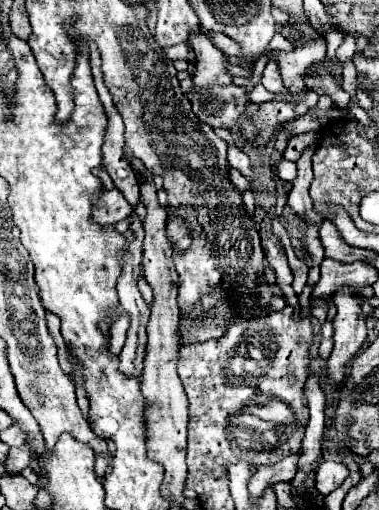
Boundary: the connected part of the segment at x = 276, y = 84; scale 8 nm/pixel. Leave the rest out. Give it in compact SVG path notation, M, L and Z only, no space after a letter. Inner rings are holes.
M274 60L266 64L264 74L262 74L262 84L270 92L278 92L278 94L284 92L284 84L282 84L282 78L280 78L280 72L278 72L278 66Z

